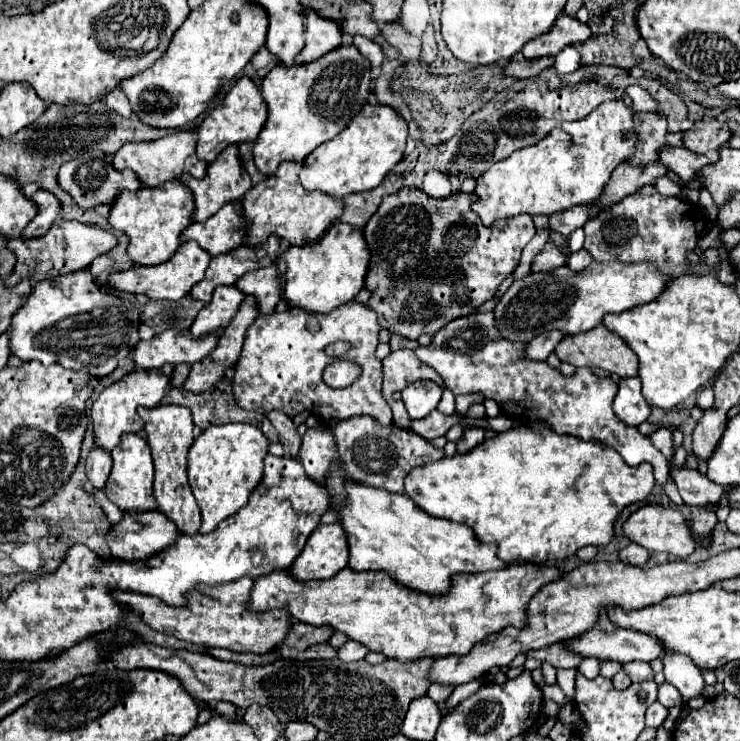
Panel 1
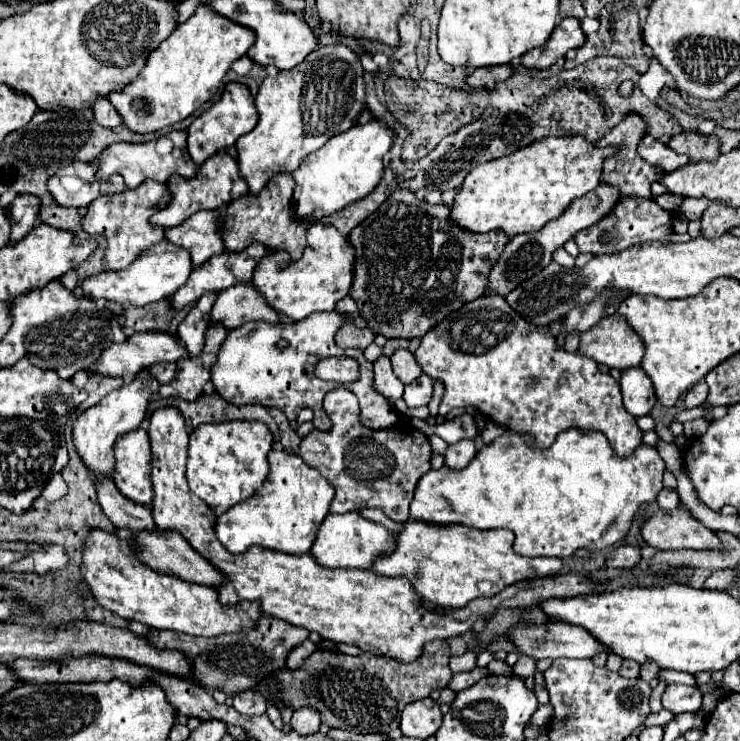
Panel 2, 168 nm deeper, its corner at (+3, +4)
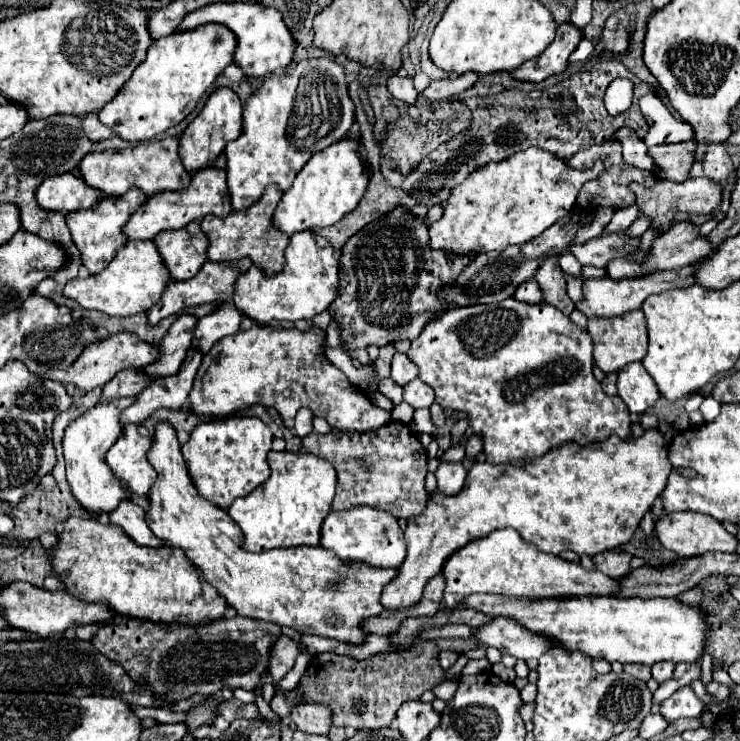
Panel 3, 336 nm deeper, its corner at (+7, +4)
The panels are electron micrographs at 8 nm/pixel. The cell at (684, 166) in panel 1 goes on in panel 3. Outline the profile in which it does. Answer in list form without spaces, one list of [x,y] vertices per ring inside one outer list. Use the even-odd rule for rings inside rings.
[[[629,128],[617,130],[615,138],[623,142],[623,160],[627,164],[637,166],[637,168],[647,168],[647,170],[655,170],[657,168],[653,158],[647,154],[645,142],[633,130],[629,130]]]

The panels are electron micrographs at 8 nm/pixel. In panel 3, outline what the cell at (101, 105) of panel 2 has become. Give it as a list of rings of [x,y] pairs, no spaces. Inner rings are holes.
[[[87,114],[85,118],[83,118],[83,130],[85,130],[85,134],[89,136],[89,140],[93,140],[93,142],[99,142],[99,140],[105,140],[105,138],[109,138],[111,136],[111,130],[109,130],[109,126],[105,126],[105,124],[101,124],[99,122],[99,116],[97,114]]]

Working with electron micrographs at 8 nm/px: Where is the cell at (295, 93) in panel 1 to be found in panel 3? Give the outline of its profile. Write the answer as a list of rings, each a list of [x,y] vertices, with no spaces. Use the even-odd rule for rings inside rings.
[[[307,58],[295,64],[295,68],[287,68],[283,72],[275,72],[265,78],[261,88],[245,102],[243,108],[243,134],[225,146],[227,156],[227,184],[235,210],[245,210],[253,202],[261,198],[269,184],[277,184],[283,192],[287,192],[297,176],[297,172],[305,166],[305,162],[317,152],[333,142],[341,140],[351,124],[355,122],[355,104],[347,92],[345,68],[339,66],[333,58]]]

